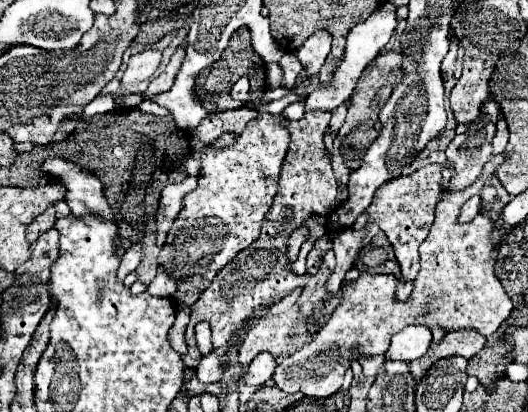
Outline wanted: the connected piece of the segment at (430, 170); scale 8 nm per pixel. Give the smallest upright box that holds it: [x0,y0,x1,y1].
[365,165,443,281]

